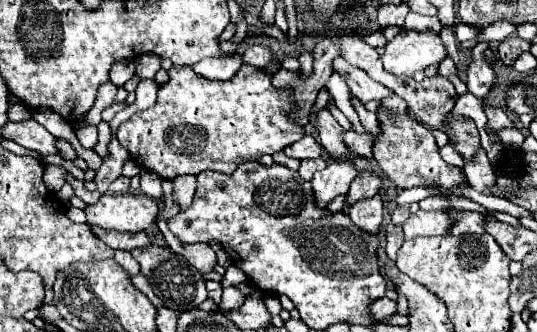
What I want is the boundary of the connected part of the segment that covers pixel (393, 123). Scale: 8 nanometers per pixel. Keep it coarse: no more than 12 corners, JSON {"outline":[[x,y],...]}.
{"outline":[[377,112],[373,156],[397,188],[469,188],[411,116]]}

